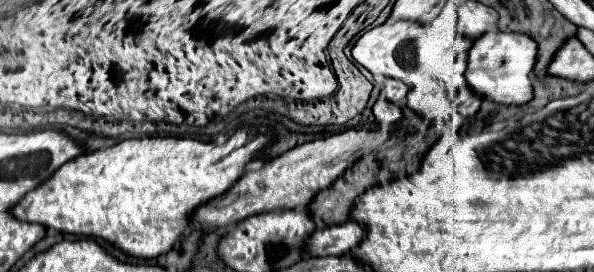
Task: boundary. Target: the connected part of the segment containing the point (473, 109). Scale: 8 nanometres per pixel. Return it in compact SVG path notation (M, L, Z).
M470 88L462 90L462 96L460 96L460 114L466 116L466 118L472 118L478 110L480 110L480 96L472 94Z

